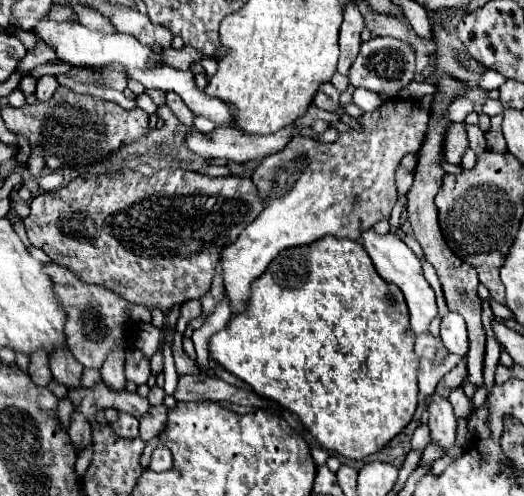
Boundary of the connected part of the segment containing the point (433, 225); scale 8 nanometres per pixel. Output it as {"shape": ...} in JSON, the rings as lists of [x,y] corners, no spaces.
{"shape":[[[450,76],[442,78],[440,80],[440,86],[438,86],[438,102],[434,104],[434,110],[430,114],[430,124],[428,124],[428,138],[422,146],[422,154],[420,154],[420,162],[418,162],[418,170],[414,174],[414,184],[408,192],[408,204],[406,204],[406,210],[408,210],[408,218],[410,218],[410,224],[412,224],[412,230],[414,230],[414,238],[420,242],[424,254],[426,254],[426,260],[436,268],[436,274],[442,282],[442,290],[444,290],[444,296],[446,296],[446,302],[448,302],[448,308],[452,312],[458,312],[464,320],[466,320],[466,326],[468,326],[468,338],[470,338],[470,350],[468,350],[468,380],[474,382],[476,386],[480,386],[484,382],[482,378],[482,358],[484,358],[484,342],[486,342],[486,334],[484,334],[484,328],[482,328],[482,320],[480,320],[480,312],[482,312],[482,302],[478,298],[478,276],[476,276],[476,270],[458,260],[458,256],[454,252],[450,252],[450,248],[446,248],[446,242],[442,238],[442,232],[440,232],[440,226],[438,226],[438,210],[434,206],[434,196],[438,194],[440,186],[442,186],[442,174],[444,170],[438,166],[442,160],[442,142],[444,142],[444,132],[446,132],[446,122],[440,118],[442,112],[448,108],[448,104],[452,102],[452,98],[456,98],[456,92],[462,90],[462,84]]]}

